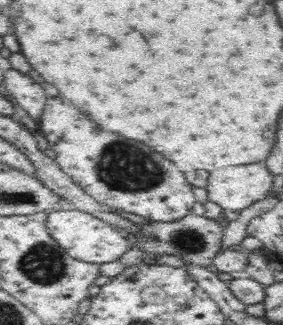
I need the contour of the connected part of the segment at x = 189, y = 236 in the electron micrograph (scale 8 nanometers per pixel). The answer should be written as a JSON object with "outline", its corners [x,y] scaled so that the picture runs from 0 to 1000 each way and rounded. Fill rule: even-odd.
{"outline":[[[682,658],[657,665],[633,683],[618,686],[537,686],[537,692],[512,692],[516,708],[530,720],[544,720],[558,742],[488,742],[473,732],[456,732],[470,757],[491,760],[523,782],[565,778],[565,785],[611,785],[640,791],[654,803],[675,809],[710,812],[714,822],[731,825],[749,812],[749,797],[767,775],[784,769],[784,726],[792,698],[781,695],[760,674],[742,674],[724,665],[689,665]]]}

